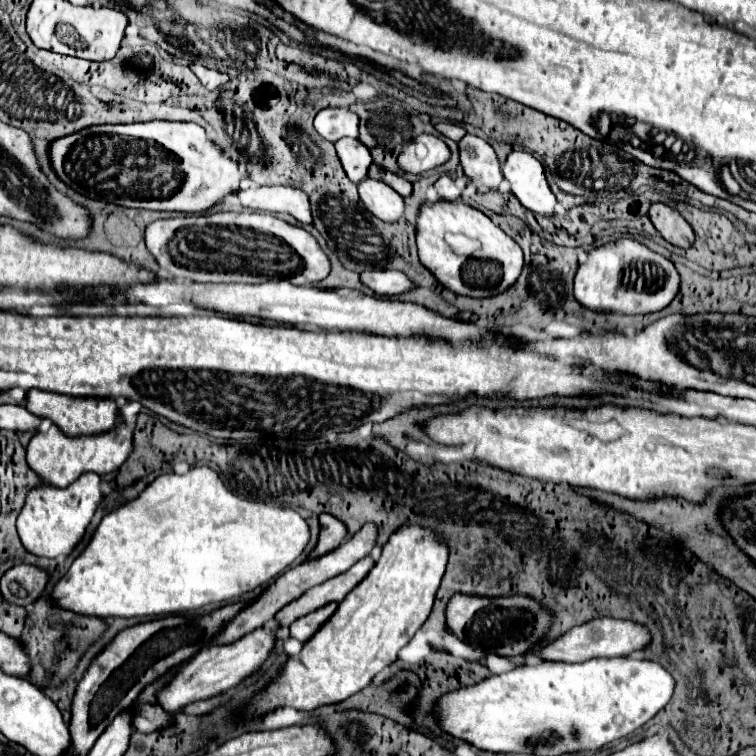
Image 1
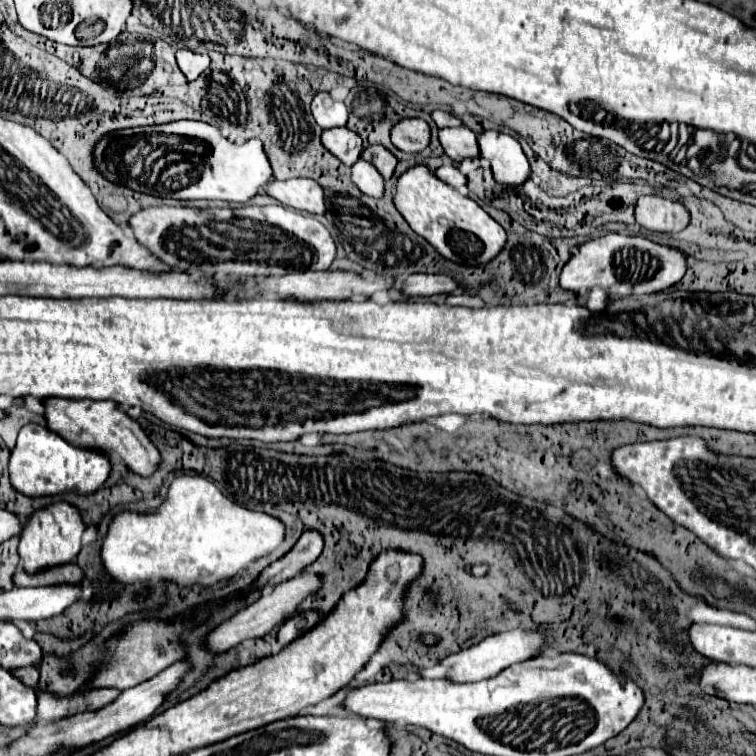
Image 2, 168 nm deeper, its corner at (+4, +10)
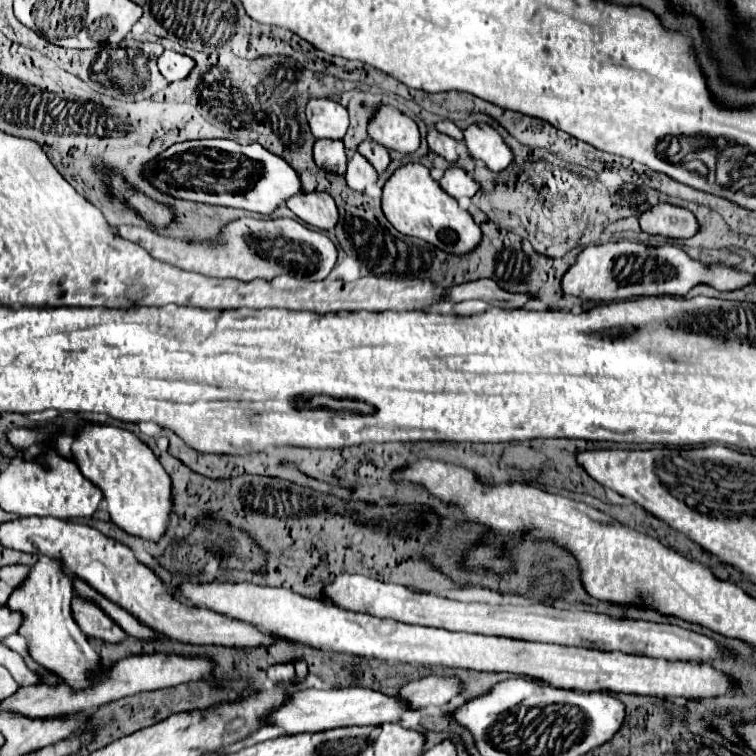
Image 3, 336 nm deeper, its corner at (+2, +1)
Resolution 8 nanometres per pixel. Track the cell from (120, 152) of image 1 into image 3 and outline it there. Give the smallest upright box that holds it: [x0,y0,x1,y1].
[144,139,300,215]

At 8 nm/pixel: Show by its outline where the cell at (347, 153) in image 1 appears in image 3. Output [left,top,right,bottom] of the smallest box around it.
[314,139,346,173]

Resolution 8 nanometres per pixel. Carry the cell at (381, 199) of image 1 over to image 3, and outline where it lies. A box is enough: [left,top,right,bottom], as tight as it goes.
[346,153,378,191]

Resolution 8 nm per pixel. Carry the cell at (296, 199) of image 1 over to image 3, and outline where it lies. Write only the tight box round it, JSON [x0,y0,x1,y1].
[286,191,338,229]

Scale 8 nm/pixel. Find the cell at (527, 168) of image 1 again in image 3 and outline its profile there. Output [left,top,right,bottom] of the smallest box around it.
[464,125,514,173]

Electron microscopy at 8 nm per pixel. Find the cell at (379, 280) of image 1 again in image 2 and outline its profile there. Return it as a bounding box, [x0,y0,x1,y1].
[400,274,464,298]

